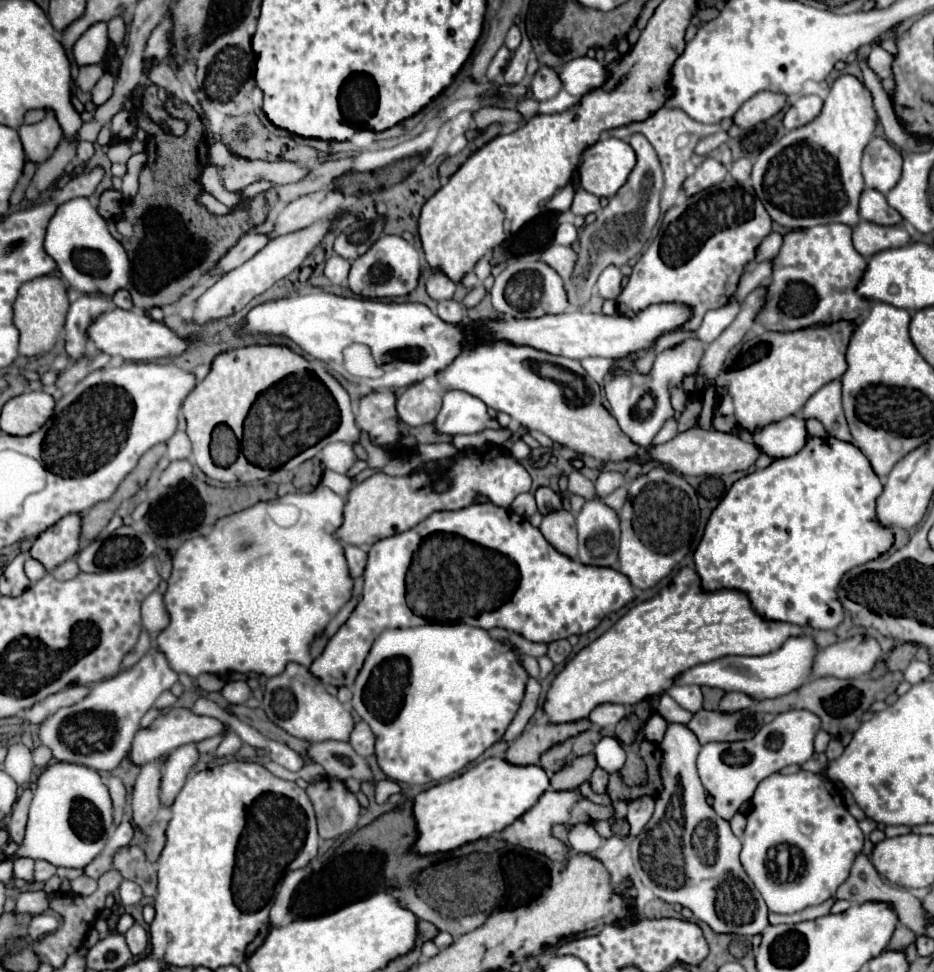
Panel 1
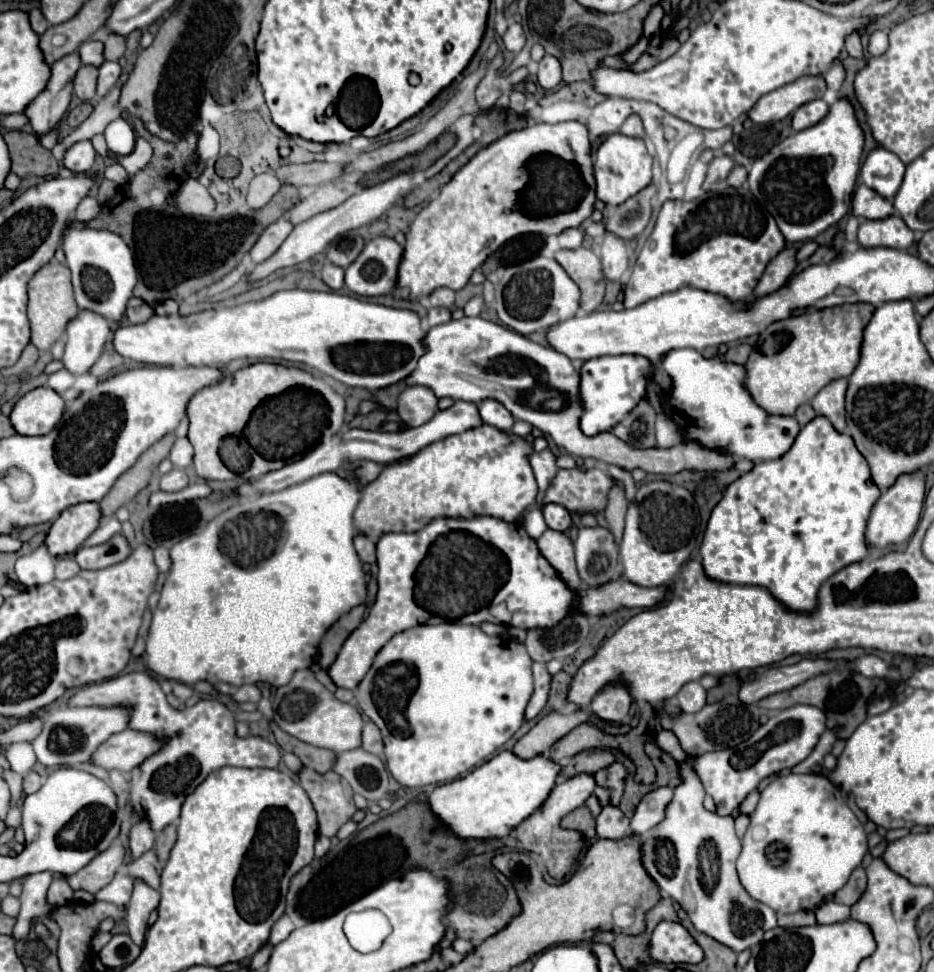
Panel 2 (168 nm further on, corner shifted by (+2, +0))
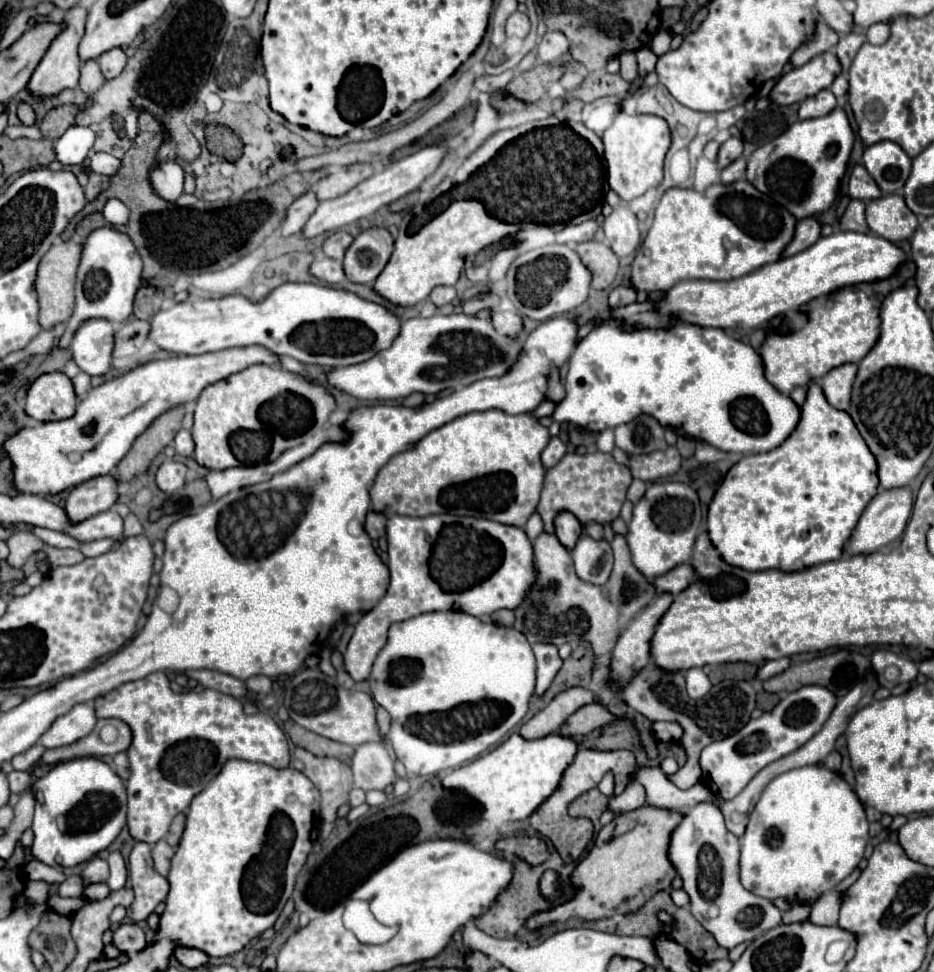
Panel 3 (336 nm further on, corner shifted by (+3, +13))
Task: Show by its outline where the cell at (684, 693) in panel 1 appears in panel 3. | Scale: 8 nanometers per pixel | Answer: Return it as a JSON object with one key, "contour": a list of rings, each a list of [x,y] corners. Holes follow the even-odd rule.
{"contour":[[[689,669],[685,673],[685,681],[687,681],[687,693],[693,699],[701,699],[709,689],[711,689],[711,681],[709,677],[701,671],[701,669]]]}

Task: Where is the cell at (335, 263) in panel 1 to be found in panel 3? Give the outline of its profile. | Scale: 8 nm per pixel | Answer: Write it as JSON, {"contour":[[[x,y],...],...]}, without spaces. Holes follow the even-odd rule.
{"contour":[[[323,257],[319,261],[315,261],[311,265],[311,275],[315,275],[317,279],[325,281],[325,283],[341,283],[345,279],[345,273],[343,273],[343,265],[341,261],[337,259],[331,259],[331,257]]]}

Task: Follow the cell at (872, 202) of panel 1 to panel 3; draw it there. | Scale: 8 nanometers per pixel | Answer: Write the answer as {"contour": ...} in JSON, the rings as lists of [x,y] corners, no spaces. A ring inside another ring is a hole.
{"contour":[[[857,165],[849,177],[849,197],[861,201],[873,201],[881,197],[881,189],[863,165]]]}

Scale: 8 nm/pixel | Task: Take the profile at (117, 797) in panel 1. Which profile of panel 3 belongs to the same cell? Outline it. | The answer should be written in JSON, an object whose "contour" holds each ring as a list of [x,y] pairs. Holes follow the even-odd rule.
{"contour":[[[117,753],[117,755],[113,757],[113,769],[115,769],[115,773],[117,773],[123,781],[129,779],[129,761],[127,761],[127,753]]]}

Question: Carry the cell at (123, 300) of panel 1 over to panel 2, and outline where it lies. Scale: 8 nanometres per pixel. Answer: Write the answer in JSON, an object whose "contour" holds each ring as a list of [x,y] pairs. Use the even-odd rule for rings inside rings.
{"contour":[[[132,298],[128,302],[128,310],[126,310],[126,318],[130,324],[142,324],[148,318],[154,316],[154,308],[148,306],[142,298]]]}

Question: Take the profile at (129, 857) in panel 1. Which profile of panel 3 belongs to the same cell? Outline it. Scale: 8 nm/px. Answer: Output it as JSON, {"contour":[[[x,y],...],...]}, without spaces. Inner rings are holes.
{"contour":[[[159,839],[159,841],[151,847],[151,859],[153,859],[155,869],[157,869],[159,875],[167,877],[167,873],[169,873],[169,861],[171,861],[173,853],[175,853],[175,849],[169,847],[169,845],[165,843],[165,839]]]}

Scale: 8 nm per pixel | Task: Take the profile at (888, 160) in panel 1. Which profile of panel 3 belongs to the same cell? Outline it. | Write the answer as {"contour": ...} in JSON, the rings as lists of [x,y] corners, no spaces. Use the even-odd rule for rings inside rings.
{"contour":[[[893,141],[869,145],[863,153],[863,165],[883,193],[901,191],[909,177],[911,157]]]}

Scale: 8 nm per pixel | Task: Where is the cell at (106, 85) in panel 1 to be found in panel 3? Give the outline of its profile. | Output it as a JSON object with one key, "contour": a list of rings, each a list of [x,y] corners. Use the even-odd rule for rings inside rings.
{"contour":[[[111,49],[111,51],[105,51],[101,57],[99,57],[99,65],[101,65],[101,73],[105,79],[113,79],[117,77],[123,67],[127,63],[127,55],[123,53],[123,49]]]}

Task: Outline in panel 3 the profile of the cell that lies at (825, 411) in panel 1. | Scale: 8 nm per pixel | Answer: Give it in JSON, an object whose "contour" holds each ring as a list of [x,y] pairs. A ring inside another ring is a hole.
{"contour":[[[845,363],[841,367],[831,369],[823,379],[821,379],[821,389],[827,397],[827,401],[835,409],[849,409],[849,399],[851,399],[851,385],[857,375],[857,365],[855,363]]]}

